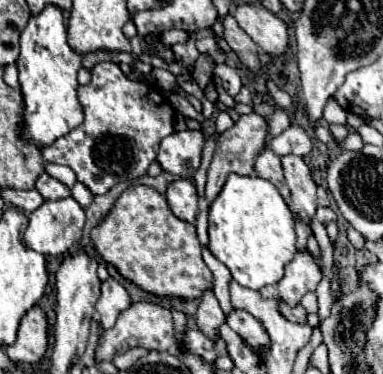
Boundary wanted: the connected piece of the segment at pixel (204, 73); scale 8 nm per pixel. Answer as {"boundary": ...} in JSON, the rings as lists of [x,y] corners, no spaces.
{"boundary":[[[202,53],[202,55],[198,57],[198,61],[194,63],[194,73],[192,73],[192,77],[194,77],[194,81],[198,83],[200,89],[206,89],[210,77],[212,77],[212,59],[210,59],[210,55],[204,55],[204,53]]]}

